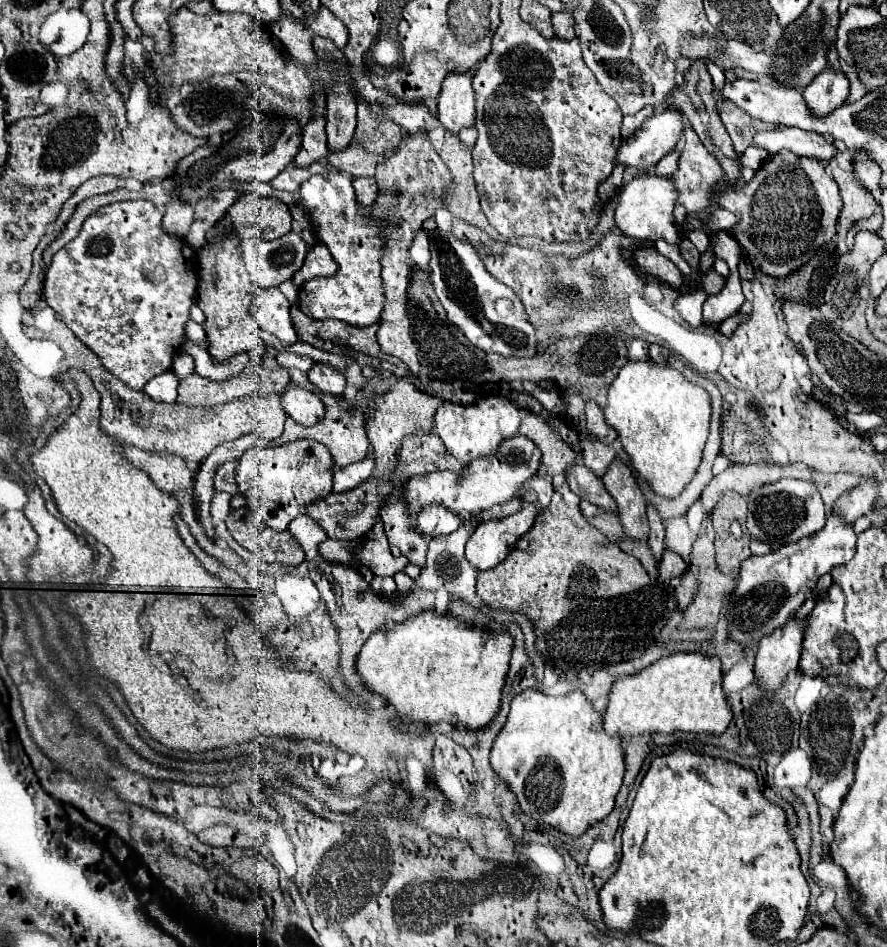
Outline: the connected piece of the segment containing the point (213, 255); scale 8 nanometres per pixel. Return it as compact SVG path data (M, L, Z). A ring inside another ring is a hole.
M235 234L215 236L203 250L199 250L199 308L207 320L203 324L209 338L209 352L215 360L227 360L239 352L261 346L261 338L255 334L257 324L249 314L251 306L251 280L247 268L243 268L241 240Z

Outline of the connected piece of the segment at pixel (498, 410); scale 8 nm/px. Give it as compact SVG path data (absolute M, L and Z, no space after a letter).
M499 394L481 396L473 404L443 402L435 412L435 432L441 436L447 450L463 464L469 464L473 458L493 454L499 442L505 436L513 436L519 430L519 426L521 426L519 408L509 398Z

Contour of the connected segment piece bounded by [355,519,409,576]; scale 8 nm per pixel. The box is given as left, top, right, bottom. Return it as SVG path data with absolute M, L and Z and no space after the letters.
M377 520L375 526L365 536L365 546L357 550L355 560L367 566L377 576L393 576L397 570L407 566L407 558L391 556L388 540L384 533L383 523Z

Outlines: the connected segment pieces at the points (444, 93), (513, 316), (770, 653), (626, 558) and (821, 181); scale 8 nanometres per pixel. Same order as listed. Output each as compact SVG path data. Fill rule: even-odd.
M473 70L451 72L441 86L437 98L437 118L445 130L459 132L475 124L475 90L471 86Z
M435 228L429 234L429 252L429 278L441 306L447 312L447 320L459 326L471 344L475 344L483 352L497 352L501 356L537 354L537 336L521 300L509 286L501 284L487 272L477 248L469 240L459 240L457 236L443 234Z
M791 614L785 626L779 626L779 630L773 630L771 634L765 634L761 638L755 658L755 674L763 688L777 690L789 670L795 670L799 666L805 628L807 620Z
M555 482L555 492L553 492L553 498L551 498L551 504L549 508L541 510L533 522L533 526L527 530L527 534L523 534L513 550L509 552L509 556L495 568L487 570L487 572L479 572L479 580L477 580L477 594L485 600L487 606L491 608L505 608L505 610L515 610L515 606L523 606L523 612L535 622L535 632L537 636L541 636L541 640L545 640L545 660L551 662L551 664L559 664L561 660L561 668L567 670L567 668L585 668L585 666L597 666L597 668L605 668L605 666L611 666L611 664L617 664L617 662L625 662L625 660L633 660L633 658L639 658L653 642L655 642L655 636L663 630L663 626L667 624L667 618L671 618L671 614L677 610L677 598L675 594L671 594L671 590L659 582L659 580L653 580L641 566L641 562L631 556L631 554L625 554L623 550L619 550L619 546L615 546L615 542L607 540L599 530L595 530L595 526L591 526L585 516L581 514L579 510L579 496L569 490L567 482Z
M781 150L767 164L763 164L745 188L729 188L727 192L717 194L715 202L721 208L731 210L733 214L739 216L739 222L731 228L733 238L753 260L757 260L759 268L765 274L777 278L785 278L793 270L801 268L825 242L831 240L831 236L835 236L835 222L843 206L839 186L827 174L825 164L817 158L799 158L789 150Z

